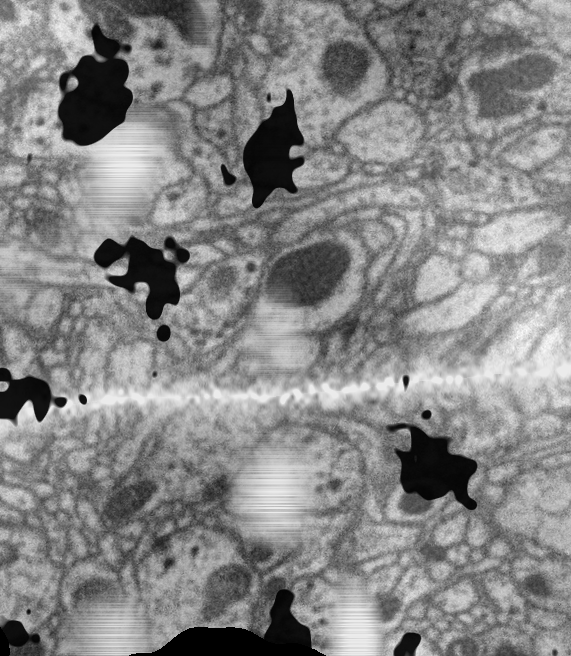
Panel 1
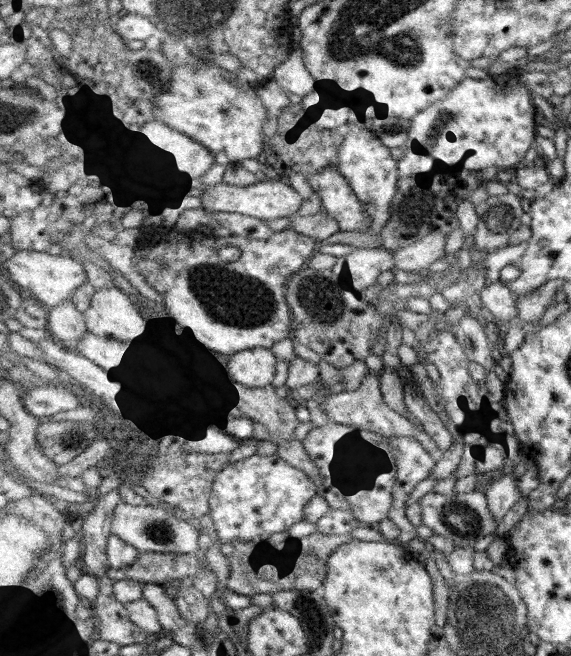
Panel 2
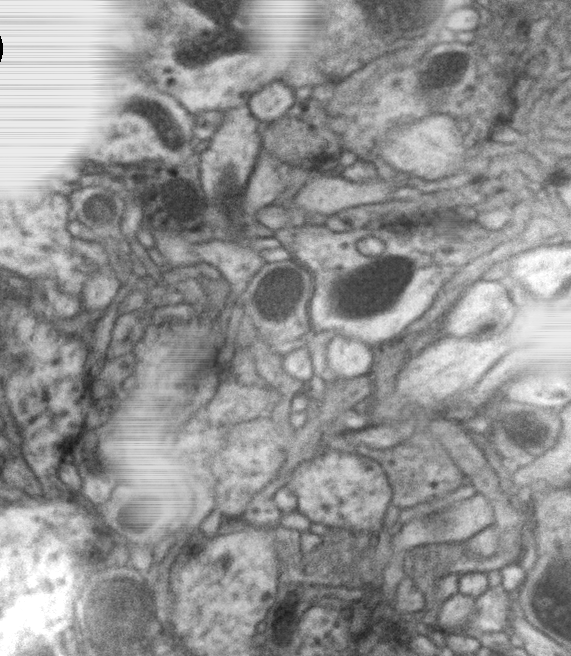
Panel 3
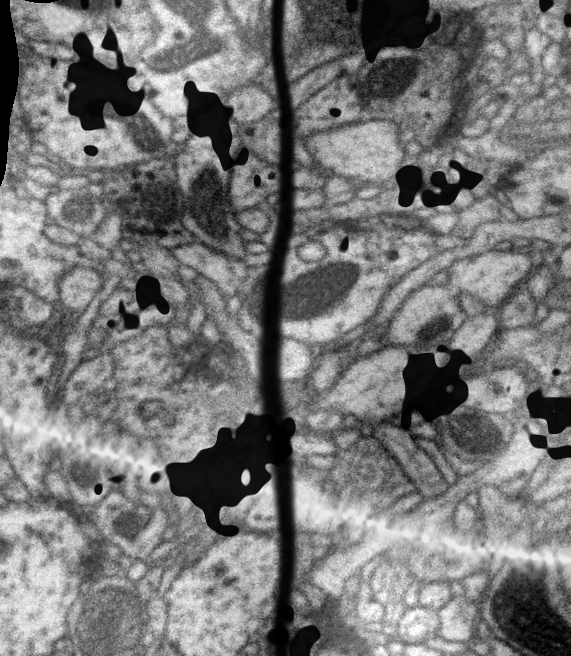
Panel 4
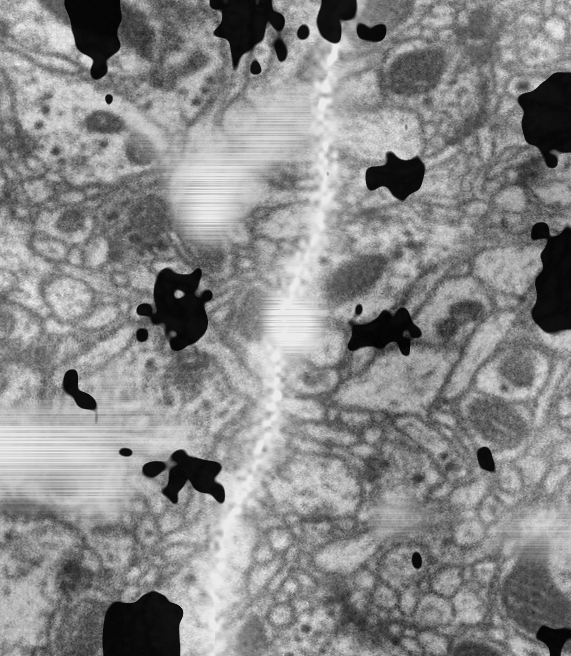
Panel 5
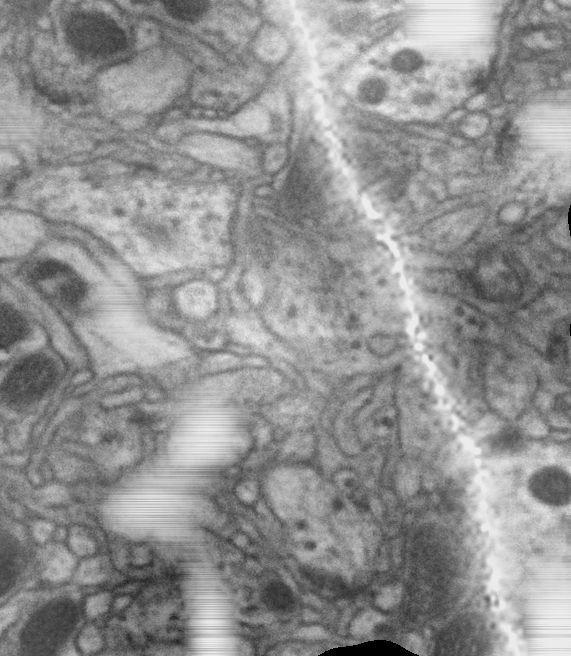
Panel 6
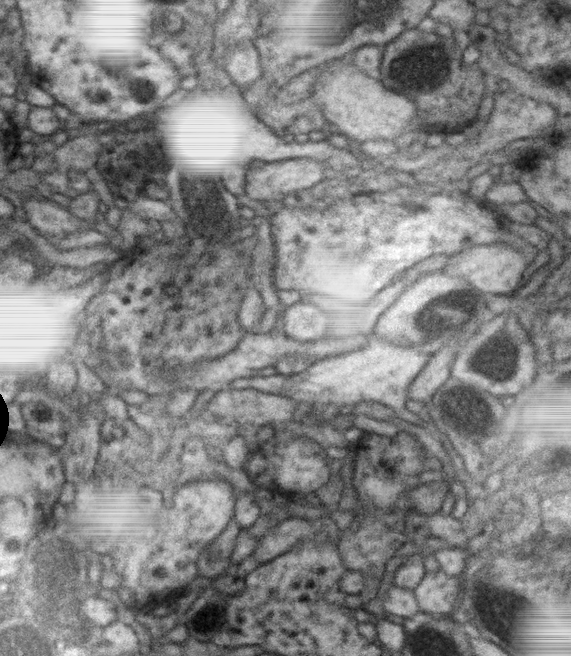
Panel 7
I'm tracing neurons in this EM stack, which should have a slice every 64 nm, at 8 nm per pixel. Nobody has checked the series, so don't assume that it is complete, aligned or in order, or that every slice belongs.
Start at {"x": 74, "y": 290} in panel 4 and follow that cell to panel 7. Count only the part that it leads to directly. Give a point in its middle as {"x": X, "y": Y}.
{"x": 58, "y": 222}

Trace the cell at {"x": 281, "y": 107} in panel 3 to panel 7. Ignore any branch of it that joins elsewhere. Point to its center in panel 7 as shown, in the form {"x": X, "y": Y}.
{"x": 241, "y": 62}

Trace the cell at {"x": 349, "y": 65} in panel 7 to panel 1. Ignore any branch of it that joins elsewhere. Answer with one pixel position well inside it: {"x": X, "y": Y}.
{"x": 391, "y": 131}

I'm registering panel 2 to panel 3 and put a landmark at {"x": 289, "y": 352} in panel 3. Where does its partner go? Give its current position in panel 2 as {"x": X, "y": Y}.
{"x": 310, "y": 359}

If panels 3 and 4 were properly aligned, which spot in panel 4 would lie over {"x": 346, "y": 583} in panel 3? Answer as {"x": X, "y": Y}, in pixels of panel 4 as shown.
{"x": 305, "y": 593}

